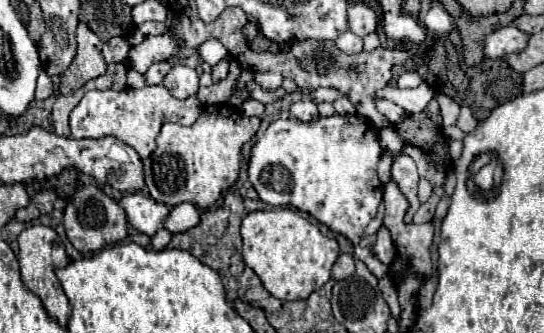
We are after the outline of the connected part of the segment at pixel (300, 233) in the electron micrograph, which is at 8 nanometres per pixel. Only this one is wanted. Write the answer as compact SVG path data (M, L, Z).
M289 207L247 213L241 223L241 237L243 261L259 275L265 289L277 299L307 299L331 279L331 267L339 257L337 241L325 237L313 221Z

